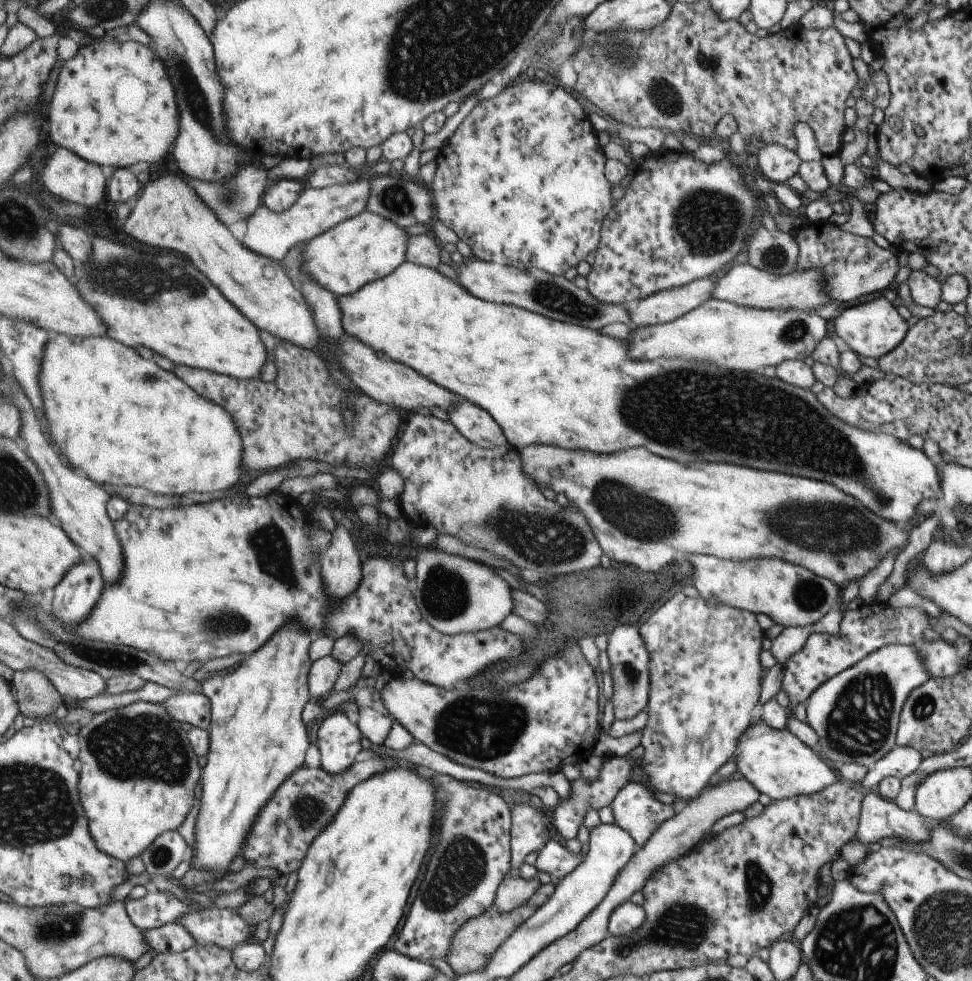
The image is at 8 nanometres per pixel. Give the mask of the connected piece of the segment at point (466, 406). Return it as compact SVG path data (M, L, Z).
M468 400L454 404L454 408L450 408L447 413L454 428L472 444L482 448L508 444L504 432L494 422L494 418L486 410L470 404Z

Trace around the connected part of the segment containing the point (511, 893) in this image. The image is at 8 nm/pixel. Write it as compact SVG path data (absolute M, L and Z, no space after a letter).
M510 873L501 882L493 908L498 912L510 912L522 904L530 902L530 898L536 894L536 890L542 886L537 876L529 880Z

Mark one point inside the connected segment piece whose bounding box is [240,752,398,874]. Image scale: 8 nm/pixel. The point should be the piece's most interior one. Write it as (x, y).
(306, 802)

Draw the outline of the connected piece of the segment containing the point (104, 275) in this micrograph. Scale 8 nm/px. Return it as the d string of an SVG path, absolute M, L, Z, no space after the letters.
M95 236L92 252L86 262L76 264L72 286L80 292L106 324L106 337L114 338L126 346L146 346L172 360L174 364L184 364L190 368L200 368L232 376L238 380L260 378L268 364L268 352L260 338L256 326L246 320L240 310L236 310L220 292L210 284L210 280L198 272L190 262L174 254L154 254L137 250L125 244L118 244L107 237Z

